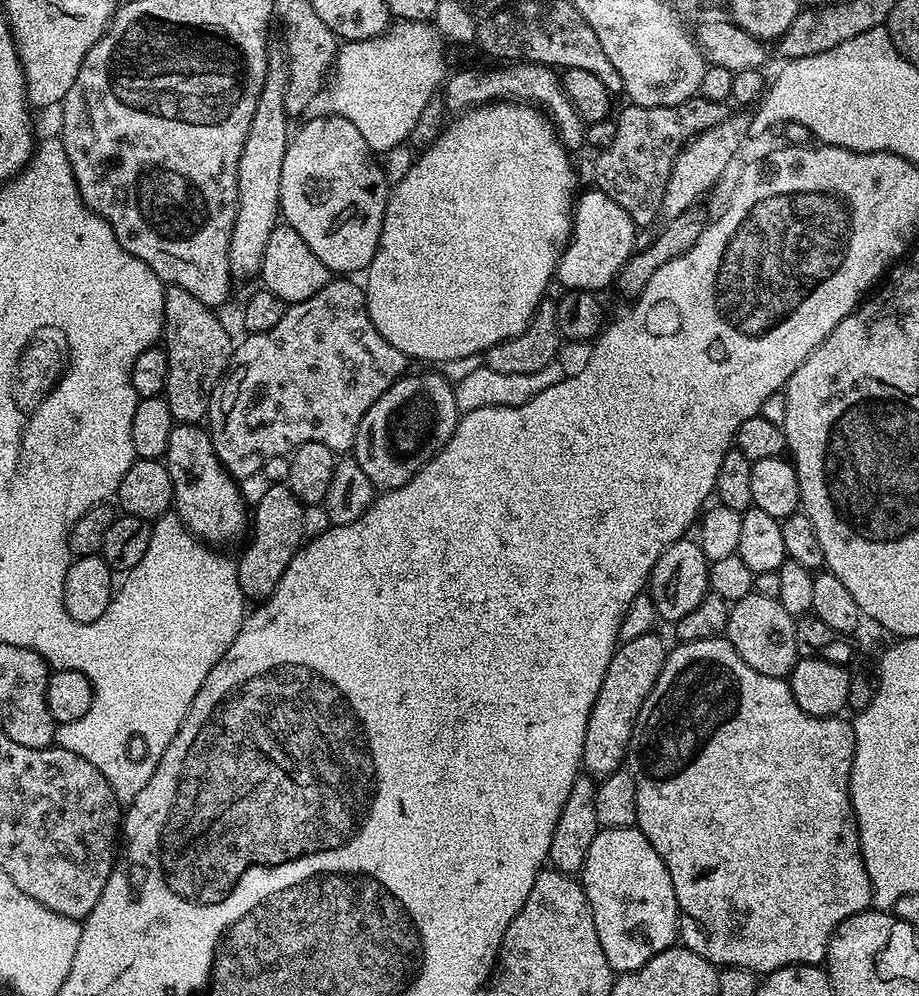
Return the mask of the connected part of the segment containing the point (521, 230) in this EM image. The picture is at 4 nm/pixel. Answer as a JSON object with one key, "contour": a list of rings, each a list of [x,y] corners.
{"contour":[[[493,102],[469,108],[453,120],[456,121],[452,125],[449,123],[428,149],[416,156],[417,160],[409,166],[408,173],[397,184],[395,181],[394,187],[389,191],[388,205],[382,218],[380,245],[376,247],[374,258],[366,269],[368,284],[363,285],[370,322],[374,322],[378,334],[382,334],[382,338],[386,338],[386,342],[390,342],[394,350],[402,350],[402,354],[413,361],[443,362],[480,356],[503,340],[522,334],[522,330],[526,330],[526,326],[536,315],[540,301],[545,299],[547,292],[544,291],[547,290],[548,283],[553,283],[560,253],[564,251],[564,246],[572,235],[572,210],[574,193],[577,191],[576,172],[572,169],[573,157],[561,144],[552,121],[539,108],[524,102]]]}

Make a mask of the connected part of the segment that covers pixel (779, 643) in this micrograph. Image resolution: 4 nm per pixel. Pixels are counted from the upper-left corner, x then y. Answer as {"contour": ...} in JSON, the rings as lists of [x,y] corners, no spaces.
{"contour":[[[753,590],[746,594],[746,598],[738,598],[738,602],[730,605],[726,639],[734,646],[738,658],[750,666],[750,670],[758,670],[758,674],[767,676],[787,678],[792,675],[798,659],[794,642],[795,629],[796,620],[779,600],[766,598],[766,594],[758,594]]]}

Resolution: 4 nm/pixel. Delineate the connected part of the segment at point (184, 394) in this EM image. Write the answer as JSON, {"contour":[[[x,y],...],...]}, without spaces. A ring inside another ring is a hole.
{"contour":[[[182,286],[165,287],[162,347],[168,355],[168,373],[162,395],[176,424],[199,425],[207,417],[212,391],[232,361],[234,339],[216,316],[219,315],[213,309],[198,302],[198,298],[182,290]]]}

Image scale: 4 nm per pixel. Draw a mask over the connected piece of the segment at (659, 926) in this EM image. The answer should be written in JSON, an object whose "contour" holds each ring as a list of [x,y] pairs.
{"contour":[[[635,826],[631,828],[601,828],[597,832],[594,842],[590,842],[590,850],[586,854],[586,862],[582,869],[582,883],[586,898],[590,902],[590,910],[594,914],[594,926],[598,930],[598,942],[602,942],[602,954],[606,954],[606,962],[612,967],[613,973],[636,972],[642,966],[646,966],[646,962],[650,962],[650,958],[654,958],[662,950],[673,947],[677,943],[676,916],[678,917],[678,909],[674,886],[670,882],[670,874],[658,854],[658,850],[654,850],[654,846],[650,846],[650,842],[641,834],[639,828]]]}

